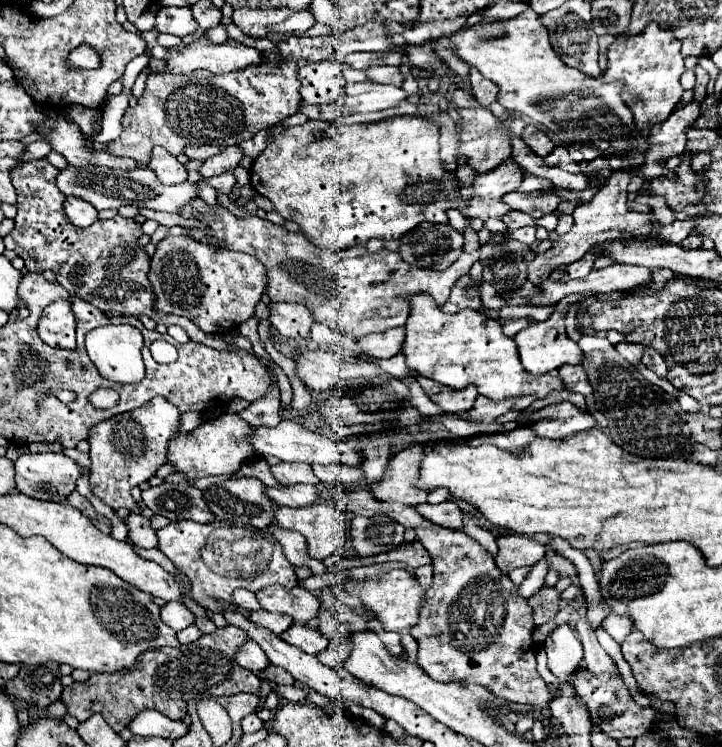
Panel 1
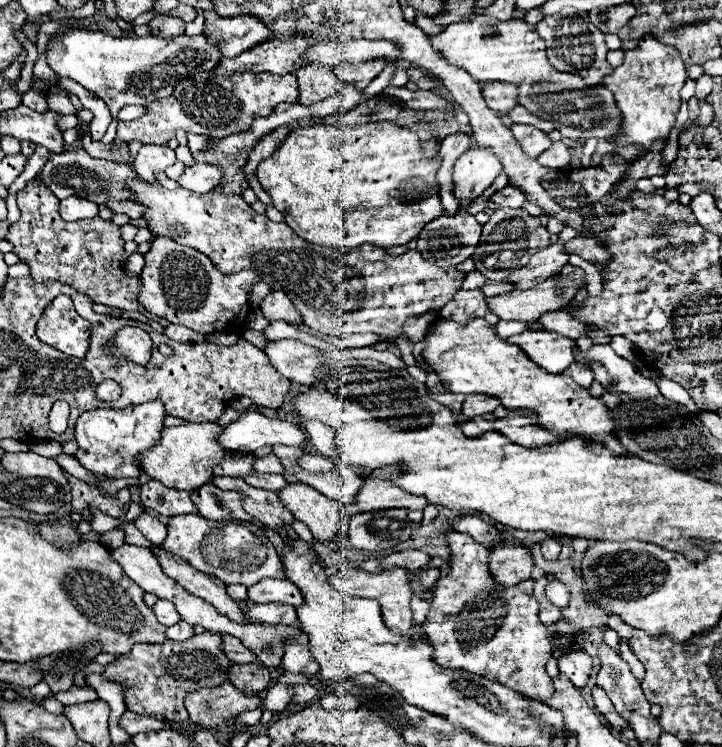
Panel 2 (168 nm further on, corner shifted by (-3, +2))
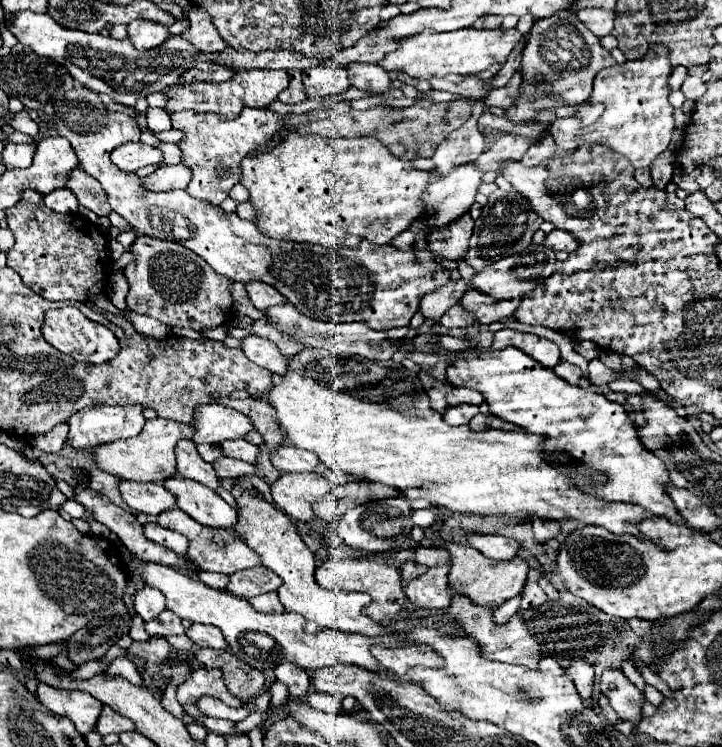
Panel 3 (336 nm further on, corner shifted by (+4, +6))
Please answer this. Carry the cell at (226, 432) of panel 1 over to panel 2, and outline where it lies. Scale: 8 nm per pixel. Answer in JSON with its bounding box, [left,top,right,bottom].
[139,422,225,492]

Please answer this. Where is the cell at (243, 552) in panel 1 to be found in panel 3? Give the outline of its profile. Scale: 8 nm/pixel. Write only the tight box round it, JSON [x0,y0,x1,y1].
[158,508,262,576]

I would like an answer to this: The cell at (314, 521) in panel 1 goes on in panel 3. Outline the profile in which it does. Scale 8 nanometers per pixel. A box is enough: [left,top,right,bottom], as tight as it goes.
[272,472,334,522]

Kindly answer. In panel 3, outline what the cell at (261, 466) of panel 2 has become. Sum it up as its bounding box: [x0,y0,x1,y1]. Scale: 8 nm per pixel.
[220,440,260,464]

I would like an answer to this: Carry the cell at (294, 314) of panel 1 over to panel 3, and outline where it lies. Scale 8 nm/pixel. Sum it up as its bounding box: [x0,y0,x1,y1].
[246,282,286,312]

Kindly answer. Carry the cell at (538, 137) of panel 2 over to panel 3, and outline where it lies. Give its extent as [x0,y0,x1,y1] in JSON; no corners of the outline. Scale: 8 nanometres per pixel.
[476,132,532,172]

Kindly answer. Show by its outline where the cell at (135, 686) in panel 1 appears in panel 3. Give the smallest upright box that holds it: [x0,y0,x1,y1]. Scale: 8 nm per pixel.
[126,636,196,698]

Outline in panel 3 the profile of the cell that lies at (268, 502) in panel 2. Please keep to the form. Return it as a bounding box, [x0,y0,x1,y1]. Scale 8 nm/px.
[176,440,222,490]

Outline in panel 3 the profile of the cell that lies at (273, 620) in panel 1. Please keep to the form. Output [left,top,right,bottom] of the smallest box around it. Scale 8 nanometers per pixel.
[248,592,284,614]

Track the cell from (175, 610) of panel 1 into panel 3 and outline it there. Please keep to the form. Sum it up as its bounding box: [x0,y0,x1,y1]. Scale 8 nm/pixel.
[134,588,166,622]

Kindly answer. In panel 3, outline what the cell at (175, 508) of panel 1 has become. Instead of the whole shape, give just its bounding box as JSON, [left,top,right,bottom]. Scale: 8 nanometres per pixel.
[120,482,176,516]

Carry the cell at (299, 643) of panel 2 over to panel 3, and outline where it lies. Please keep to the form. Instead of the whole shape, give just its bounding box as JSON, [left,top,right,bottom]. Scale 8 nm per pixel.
[274,662,310,698]

